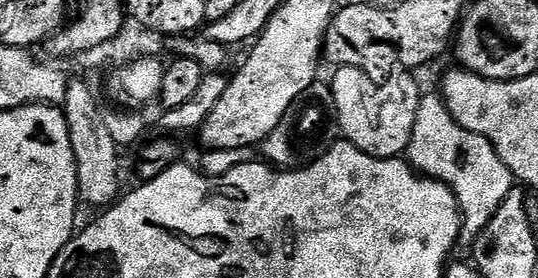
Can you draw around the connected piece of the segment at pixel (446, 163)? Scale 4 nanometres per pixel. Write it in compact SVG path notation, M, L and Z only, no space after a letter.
M426 92L422 96L421 106L415 115L413 134L409 140L407 160L418 173L432 177L435 181L442 181L456 195L463 222L461 226L462 240L472 243L487 227L497 208L507 199L507 195L514 192L515 178L503 163L503 159L499 159L495 147L491 147L491 143L487 139L483 139L483 135L475 135L471 131L459 127L459 123L451 115L451 111L446 107L444 100L436 92L433 93Z

